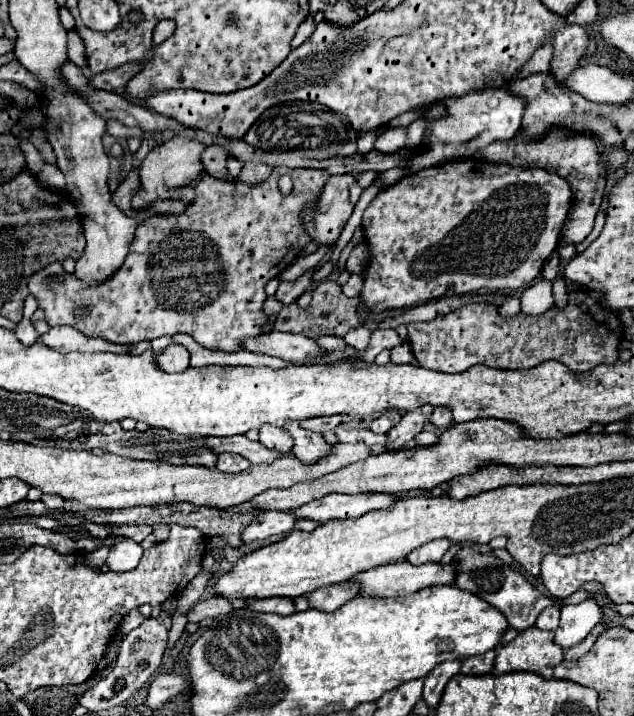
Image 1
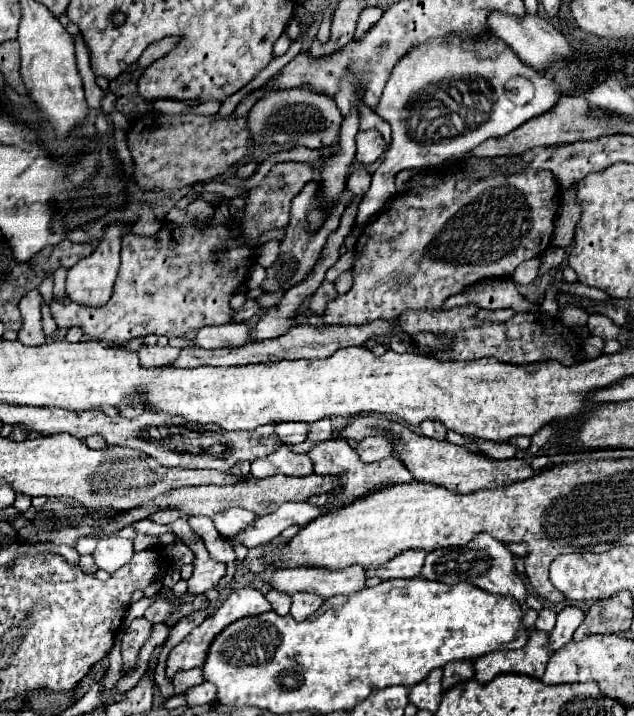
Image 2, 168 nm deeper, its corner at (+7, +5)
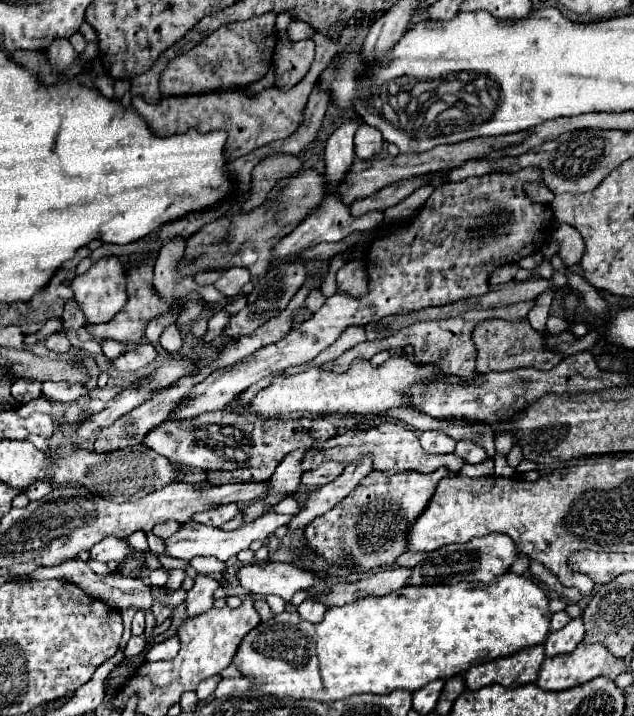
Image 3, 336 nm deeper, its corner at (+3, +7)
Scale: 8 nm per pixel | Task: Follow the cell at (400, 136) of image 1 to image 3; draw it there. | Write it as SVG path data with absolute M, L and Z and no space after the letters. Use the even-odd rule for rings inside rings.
M363 123L355 132L355 156L357 158L375 158L383 149L382 134L376 128Z

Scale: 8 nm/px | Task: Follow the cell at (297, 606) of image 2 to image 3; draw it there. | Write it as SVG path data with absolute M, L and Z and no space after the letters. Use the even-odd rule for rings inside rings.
M305 600L303 604L299 604L297 612L303 620L307 622L321 622L321 618L325 616L325 606L321 602L315 602L315 600Z

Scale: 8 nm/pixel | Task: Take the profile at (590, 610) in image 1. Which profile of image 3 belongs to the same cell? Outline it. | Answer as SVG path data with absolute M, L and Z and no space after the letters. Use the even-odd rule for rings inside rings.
M575 618L565 628L553 632L545 642L545 654L547 656L559 656L559 654L571 654L583 640L583 620Z

